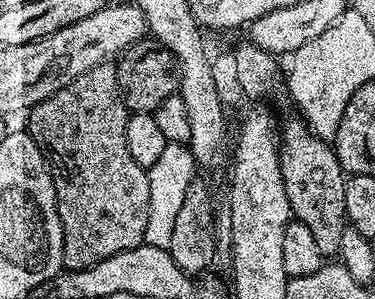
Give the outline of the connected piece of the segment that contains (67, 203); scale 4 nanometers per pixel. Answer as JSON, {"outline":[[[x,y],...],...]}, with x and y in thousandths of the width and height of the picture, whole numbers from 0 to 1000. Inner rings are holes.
{"outline":[[[299,204],[269,207],[253,227],[221,241],[189,281],[157,294],[125,334],[75,371],[72,441],[120,518],[141,625],[152,645],[152,706],[168,763],[168,870],[176,903],[243,896],[307,843],[339,843],[379,819],[392,776],[392,709],[403,696],[403,615],[389,559],[360,548],[339,495],[339,401],[347,371],[323,331],[312,278],[312,224]]]}

